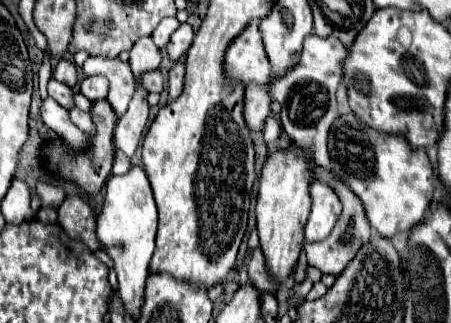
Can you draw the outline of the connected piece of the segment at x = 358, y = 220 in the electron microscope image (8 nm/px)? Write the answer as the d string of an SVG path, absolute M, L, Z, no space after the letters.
M314 163L314 165L312 165L312 177L314 177L316 181L324 181L326 185L330 185L330 187L336 191L336 195L342 199L344 211L342 211L342 215L338 217L338 221L336 221L332 233L328 235L328 239L326 239L326 241L318 241L318 243L304 245L304 251L306 251L308 263L310 263L312 267L318 267L322 273L330 273L330 275L338 277L338 275L344 271L344 267L348 265L348 261L356 255L356 251L360 249L360 245L364 245L366 241L370 241L370 225L368 225L368 219L366 219L366 211L364 211L362 201L360 201L332 171L322 169L320 165Z

